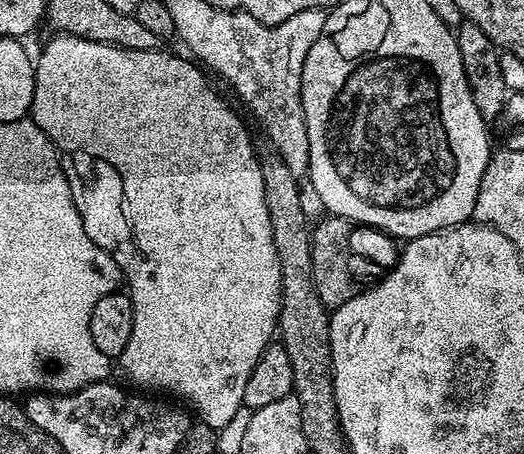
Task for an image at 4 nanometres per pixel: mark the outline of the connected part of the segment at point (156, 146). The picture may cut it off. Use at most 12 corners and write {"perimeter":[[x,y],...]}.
{"perimeter":[[58,33],[33,122],[219,431],[278,333],[259,154],[196,61]]}

